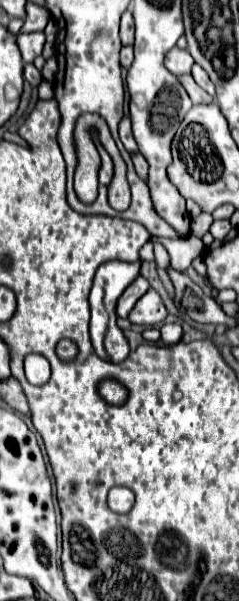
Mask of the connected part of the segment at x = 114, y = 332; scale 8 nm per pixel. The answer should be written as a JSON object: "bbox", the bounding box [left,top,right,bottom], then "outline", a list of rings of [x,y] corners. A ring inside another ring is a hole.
{"bbox":[89,261,141,363],"outline":[[[107,261],[95,273],[93,289],[89,295],[89,303],[91,303],[91,325],[89,327],[91,327],[91,341],[95,347],[95,353],[105,361],[121,363],[129,355],[129,343],[117,325],[115,305],[117,305],[119,297],[123,295],[123,289],[127,289],[127,285],[131,285],[131,281],[135,281],[135,277],[139,277],[139,273],[141,273],[141,261],[133,261],[133,263]]]}

